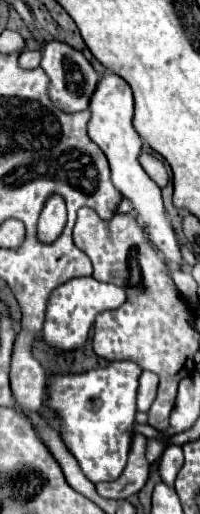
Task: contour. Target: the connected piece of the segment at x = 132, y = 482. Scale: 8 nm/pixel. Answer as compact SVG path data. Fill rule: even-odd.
M135 434L131 452L129 452L129 462L123 470L123 474L115 482L107 484L97 484L97 494L103 498L129 498L137 494L149 476L149 462L147 462L147 438L143 434Z

